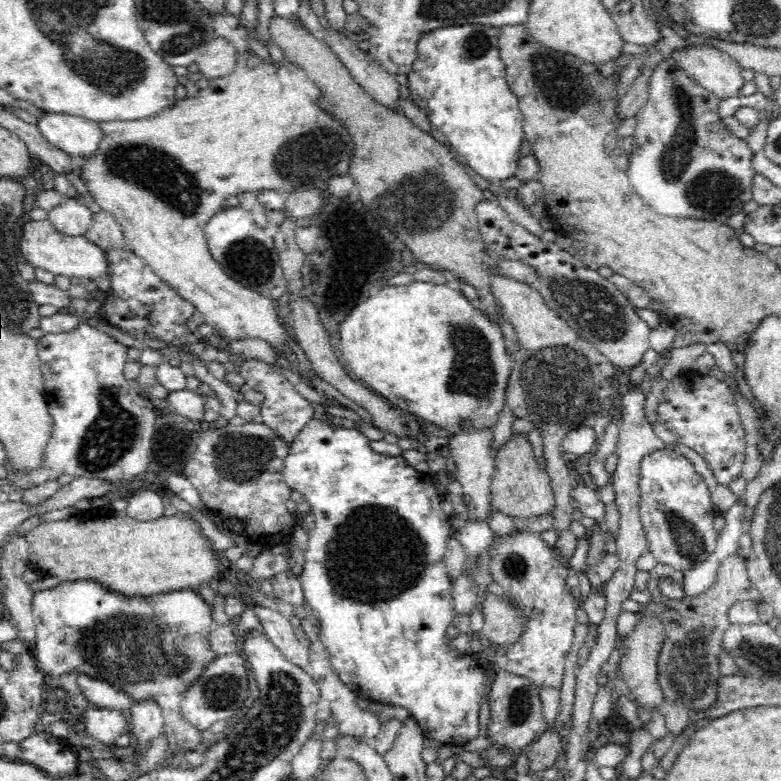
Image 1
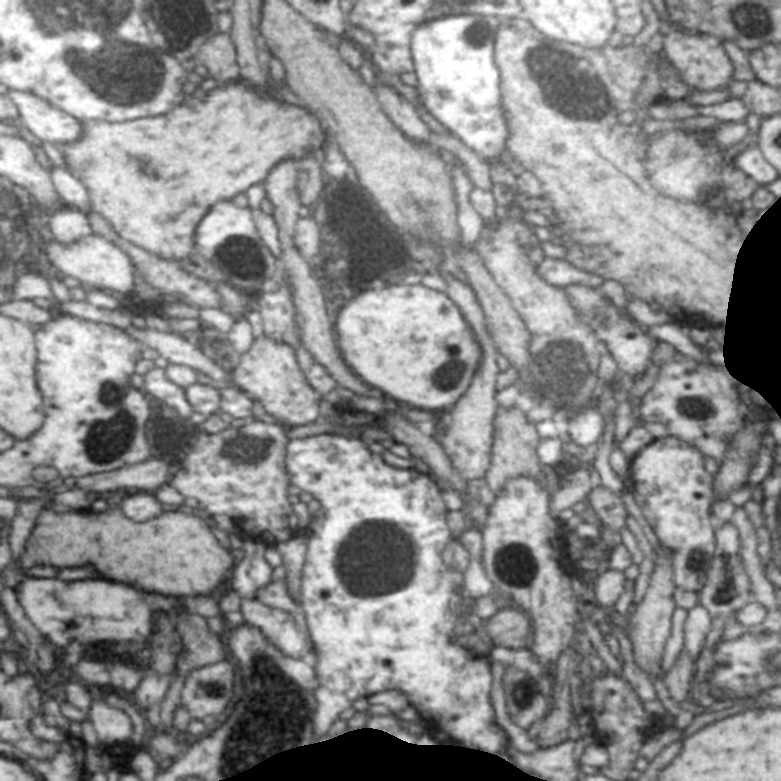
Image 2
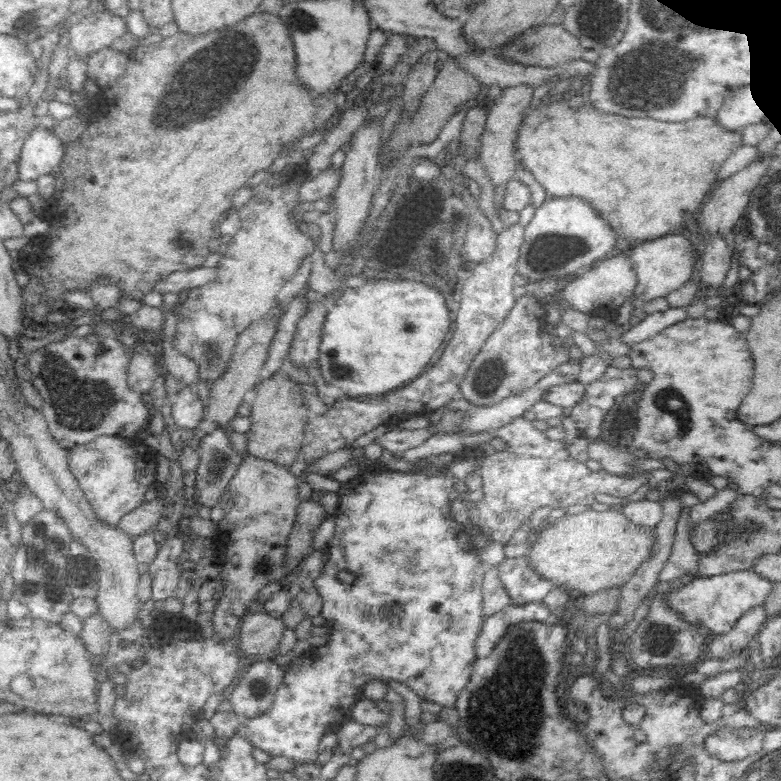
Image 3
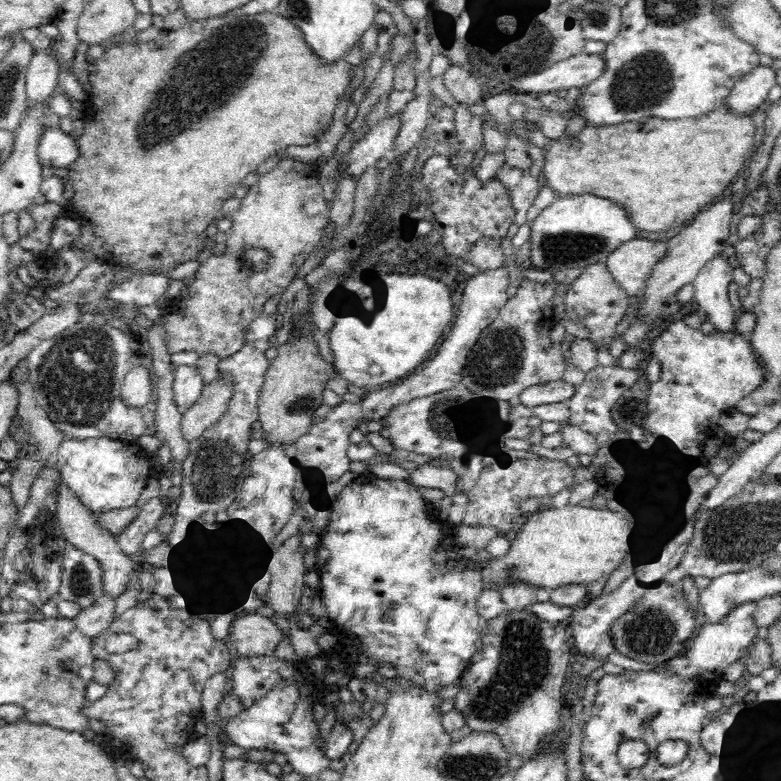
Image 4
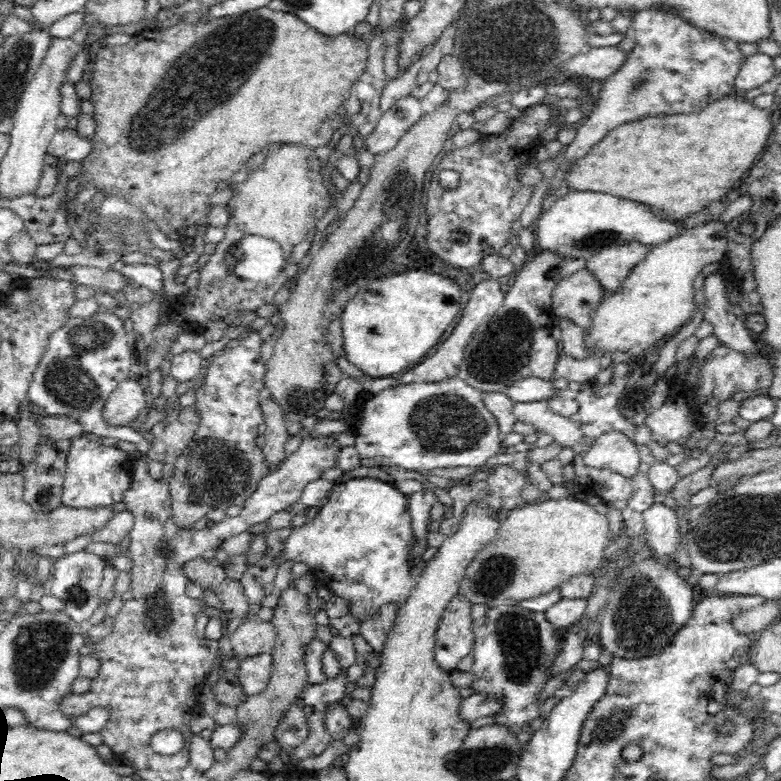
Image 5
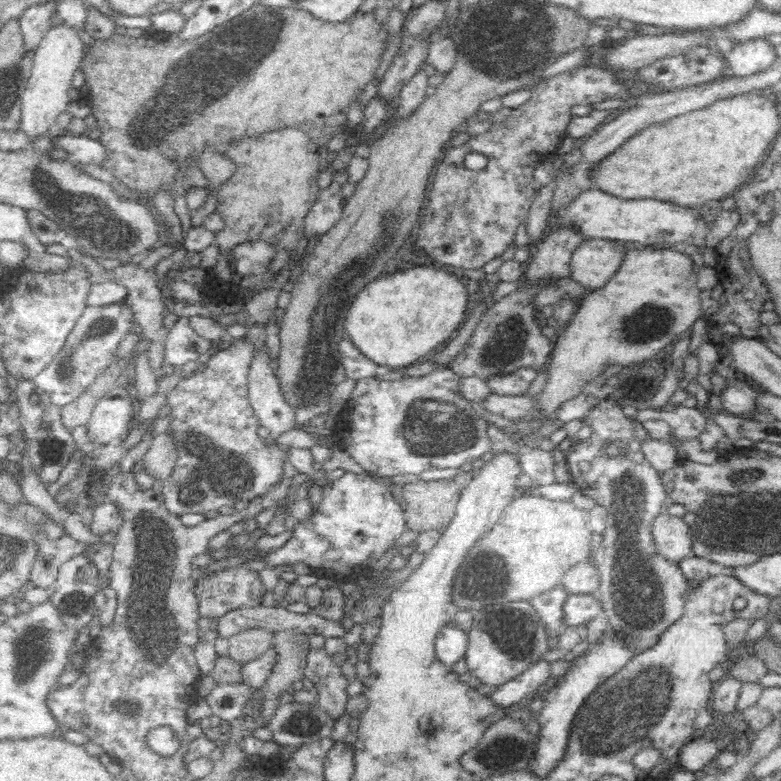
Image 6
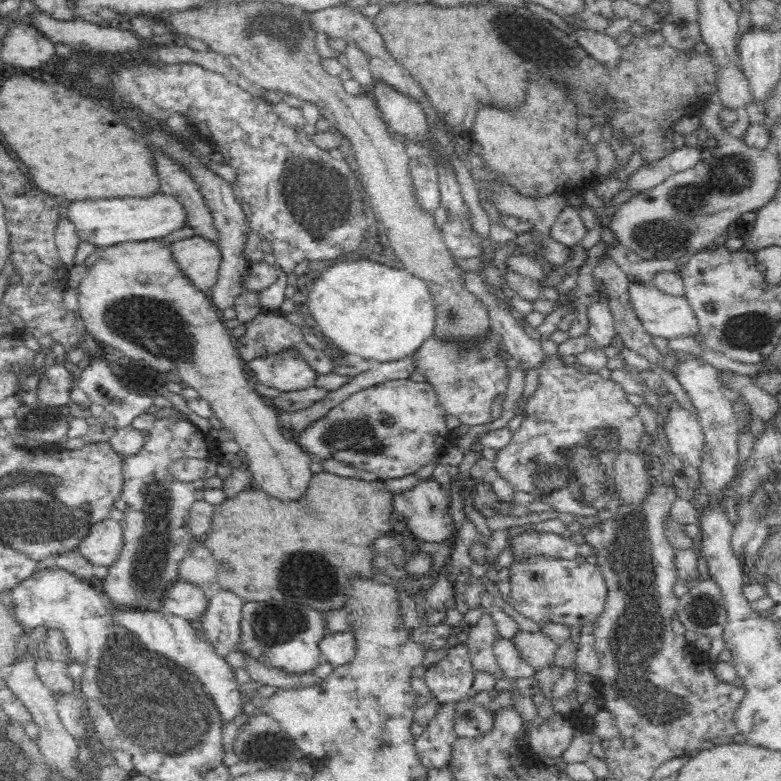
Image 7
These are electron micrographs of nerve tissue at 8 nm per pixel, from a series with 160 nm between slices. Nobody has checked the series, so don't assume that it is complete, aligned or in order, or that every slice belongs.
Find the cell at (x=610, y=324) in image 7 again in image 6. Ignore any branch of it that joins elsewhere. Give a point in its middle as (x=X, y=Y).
(x=182, y=344)

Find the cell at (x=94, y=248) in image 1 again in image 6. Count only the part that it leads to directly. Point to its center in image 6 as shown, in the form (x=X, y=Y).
(x=594, y=262)

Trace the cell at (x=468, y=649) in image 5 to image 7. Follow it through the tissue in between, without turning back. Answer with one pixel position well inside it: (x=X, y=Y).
(x=339, y=648)

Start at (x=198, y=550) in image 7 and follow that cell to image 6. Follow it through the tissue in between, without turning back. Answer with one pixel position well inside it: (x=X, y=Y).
(x=583, y=578)

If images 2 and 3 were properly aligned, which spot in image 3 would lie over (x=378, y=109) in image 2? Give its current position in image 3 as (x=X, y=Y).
(x=402, y=109)

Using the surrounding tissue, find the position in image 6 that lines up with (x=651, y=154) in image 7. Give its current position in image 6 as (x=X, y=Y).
(x=129, y=154)

